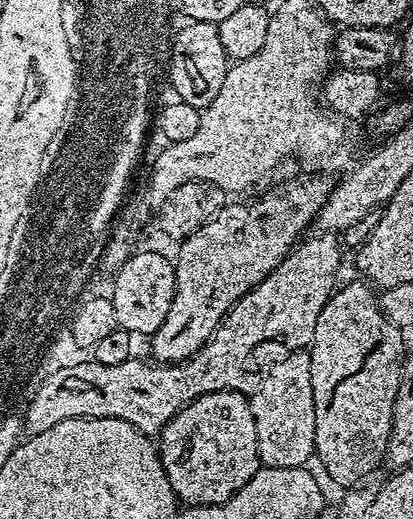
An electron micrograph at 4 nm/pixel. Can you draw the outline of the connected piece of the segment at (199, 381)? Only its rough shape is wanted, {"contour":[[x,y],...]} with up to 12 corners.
{"contour":[[314,235],[229,309],[197,354],[71,364],[21,416],[124,420],[151,438],[189,402],[238,389],[243,359],[306,349],[341,240]]}

